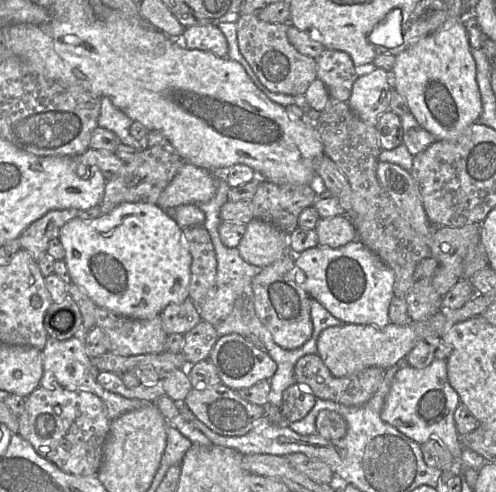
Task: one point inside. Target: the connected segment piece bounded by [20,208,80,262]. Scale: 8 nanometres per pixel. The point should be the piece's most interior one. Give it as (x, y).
(35, 238)

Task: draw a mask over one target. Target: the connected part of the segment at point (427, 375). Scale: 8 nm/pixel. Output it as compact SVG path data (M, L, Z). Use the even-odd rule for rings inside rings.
M439 359L426 368L418 369L410 365L400 368L385 398L380 417L418 444L430 439L441 441L453 459L462 465L462 446L454 420L454 412L460 403L458 393L447 379L446 360Z

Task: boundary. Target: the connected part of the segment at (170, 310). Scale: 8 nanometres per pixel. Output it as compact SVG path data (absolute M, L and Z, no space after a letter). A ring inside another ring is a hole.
M190 298L179 304L169 304L160 316L167 335L185 335L201 321L199 308Z

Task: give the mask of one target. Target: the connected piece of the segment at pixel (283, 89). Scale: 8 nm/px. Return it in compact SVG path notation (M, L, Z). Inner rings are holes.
M240 14L236 25L240 52L267 89L292 96L306 92L317 78L317 62L315 58L298 52L289 42L287 38L289 23L268 23L257 15Z

